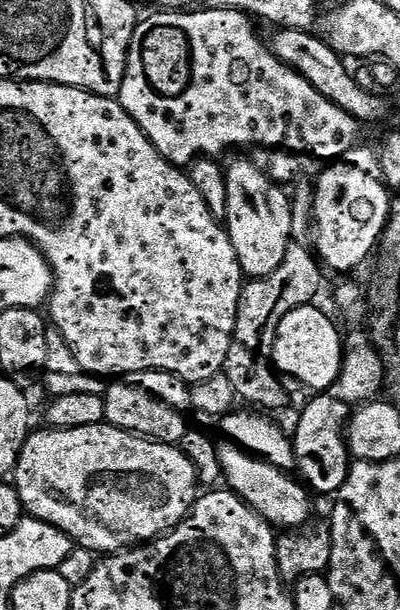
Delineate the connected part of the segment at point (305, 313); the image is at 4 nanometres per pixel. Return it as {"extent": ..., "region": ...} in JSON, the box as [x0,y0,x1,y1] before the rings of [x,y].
{"extent":[272,303,343,391],"region":[[[310,303],[291,311],[279,323],[279,331],[275,339],[272,362],[276,372],[282,378],[290,377],[298,381],[305,389],[317,389],[313,391],[328,391],[341,374],[341,358],[343,356],[343,333],[333,326],[333,321],[321,309],[316,309],[316,304]]]}

